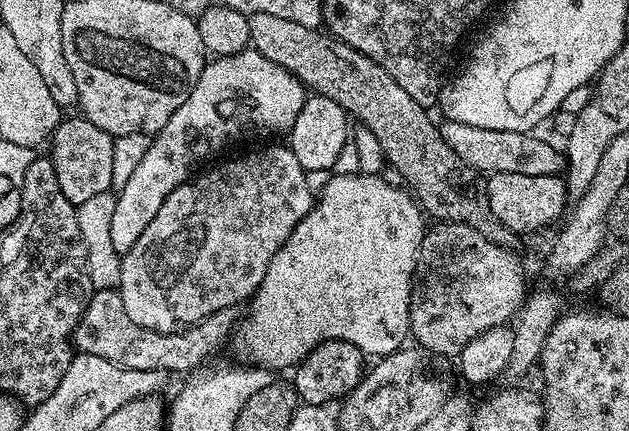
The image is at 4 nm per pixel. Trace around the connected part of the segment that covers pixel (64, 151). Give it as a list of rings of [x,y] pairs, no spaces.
[[[75,114],[71,120],[59,119],[54,134],[48,141],[48,155],[56,172],[56,182],[64,192],[64,198],[75,206],[88,202],[101,192],[111,191],[114,180],[115,137],[108,135],[100,126],[92,126],[81,115]]]

